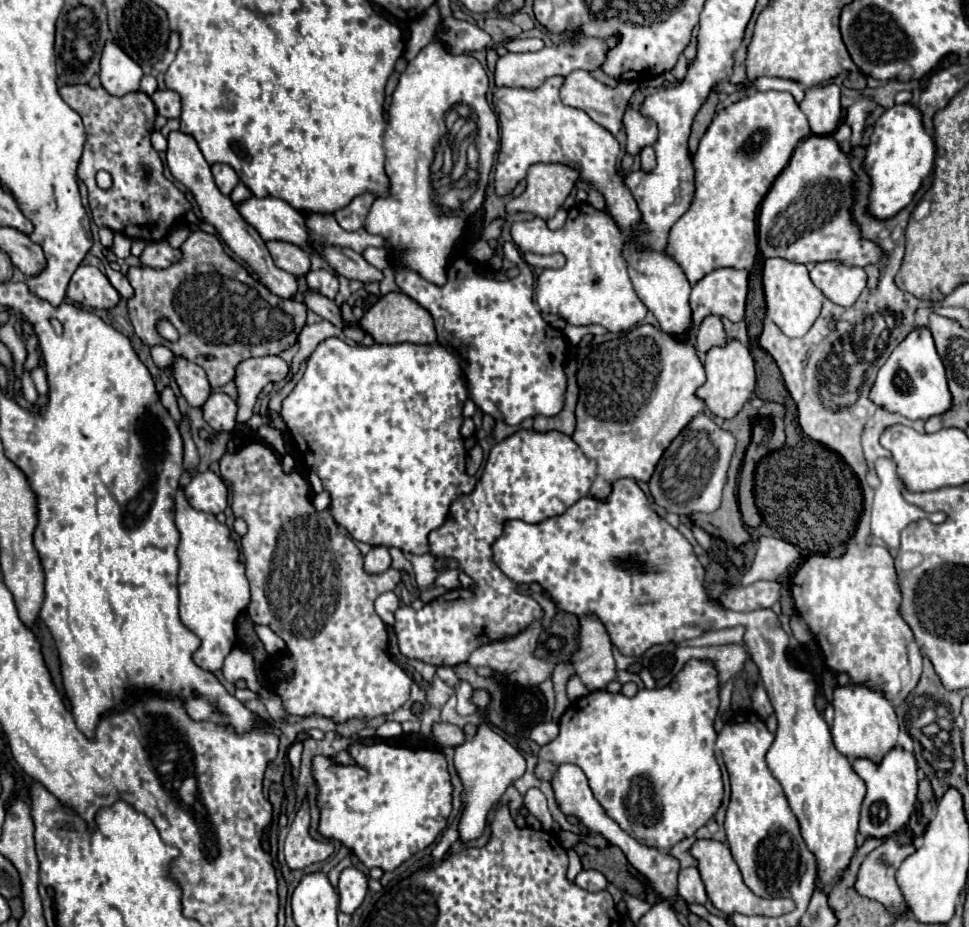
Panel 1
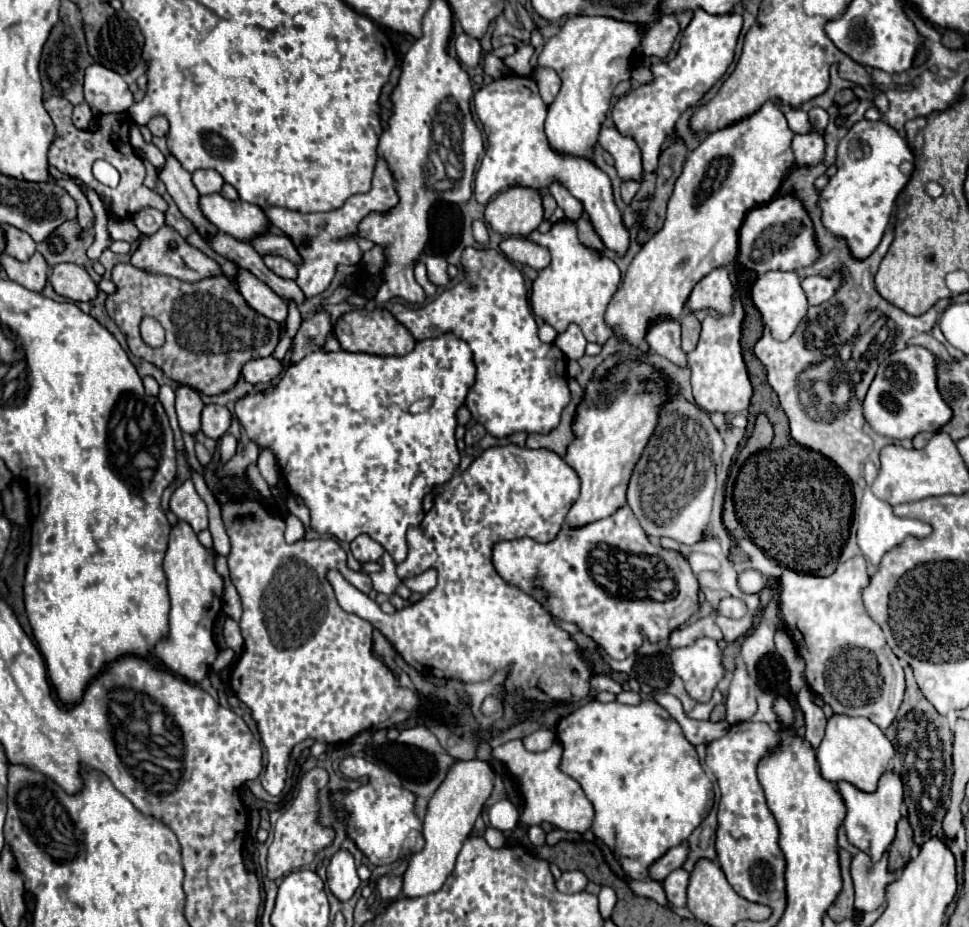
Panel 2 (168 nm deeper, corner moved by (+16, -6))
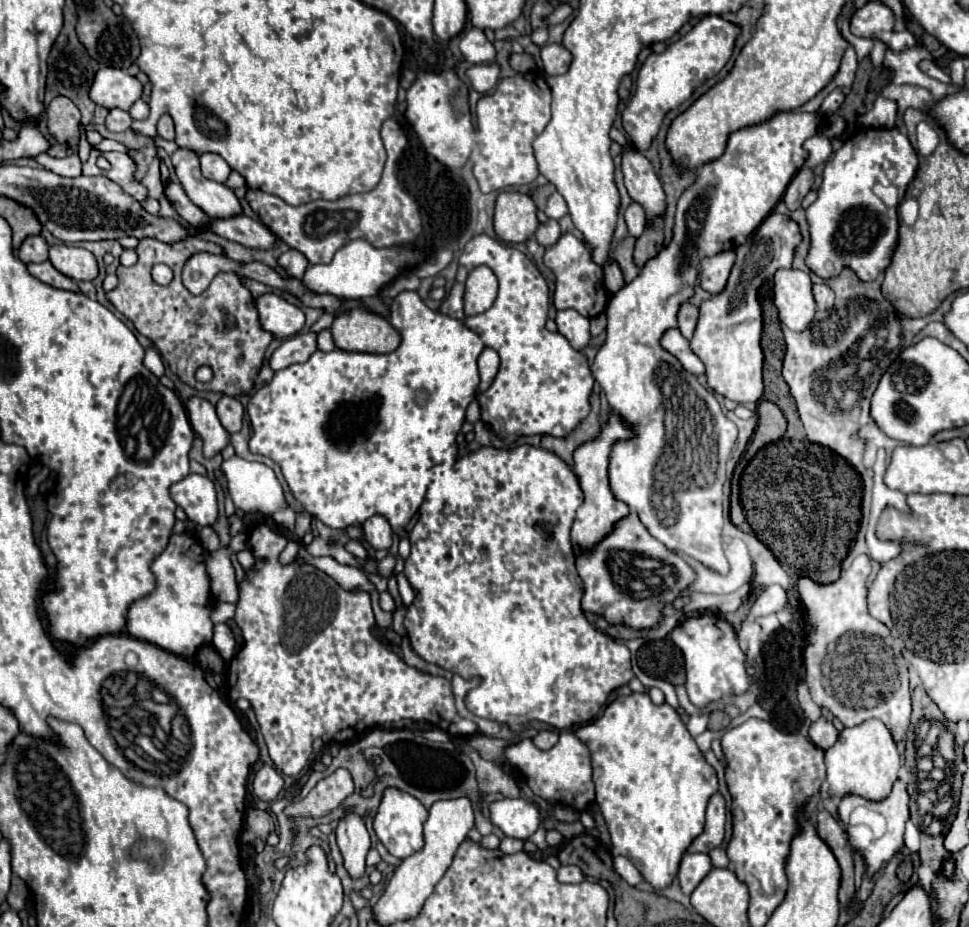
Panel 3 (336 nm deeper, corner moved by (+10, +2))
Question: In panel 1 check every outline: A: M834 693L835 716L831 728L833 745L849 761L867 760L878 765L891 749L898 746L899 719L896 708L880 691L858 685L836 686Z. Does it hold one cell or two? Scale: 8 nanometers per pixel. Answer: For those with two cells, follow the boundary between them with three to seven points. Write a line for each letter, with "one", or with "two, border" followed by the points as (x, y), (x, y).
A: one

